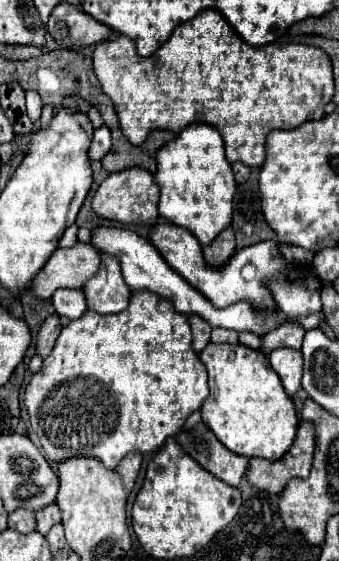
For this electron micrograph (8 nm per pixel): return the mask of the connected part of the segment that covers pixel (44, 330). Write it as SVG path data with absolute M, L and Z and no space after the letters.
M52 314L52 316L48 316L44 320L44 324L42 324L40 332L38 332L38 338L36 338L36 352L42 358L46 358L52 352L52 346L56 342L60 330L62 330L62 324L60 324L60 316L58 314Z

